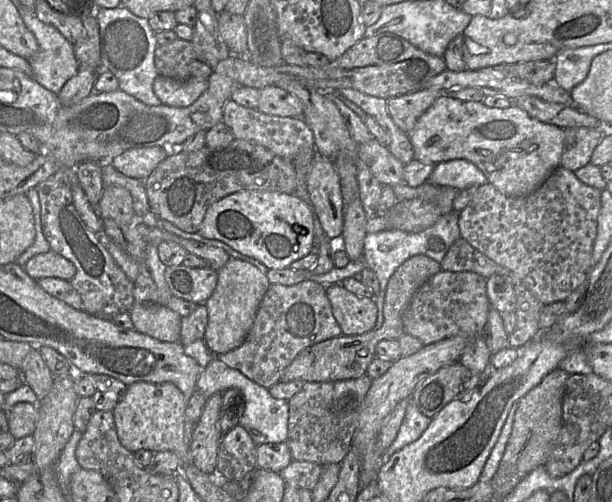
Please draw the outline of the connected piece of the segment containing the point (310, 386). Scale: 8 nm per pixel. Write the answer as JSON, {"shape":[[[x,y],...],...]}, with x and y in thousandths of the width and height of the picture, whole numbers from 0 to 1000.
{"shape":[[[598,743],[585,753],[567,757],[498,761],[492,777],[471,797],[472,841],[467,880],[477,914],[482,918],[510,920],[526,928],[541,922],[556,924],[575,892],[585,825],[608,759]]]}

